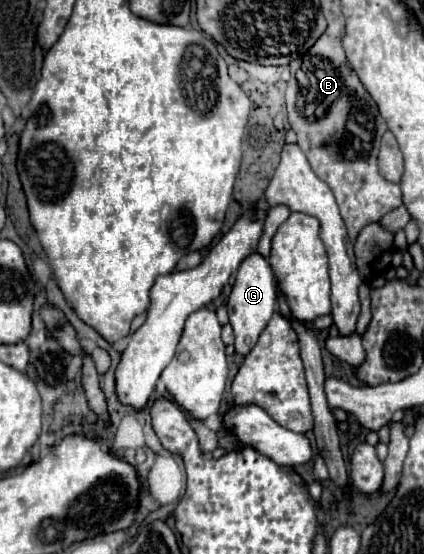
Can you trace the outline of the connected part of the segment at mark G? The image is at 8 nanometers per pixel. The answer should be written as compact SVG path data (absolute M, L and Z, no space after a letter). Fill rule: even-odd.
M251 252L239 266L237 278L233 284L233 290L227 300L227 310L229 310L229 322L235 332L235 350L239 354L249 354L253 346L259 340L261 330L265 324L271 320L275 312L275 302L277 302L277 288L275 288L275 278L269 262L259 254Z

